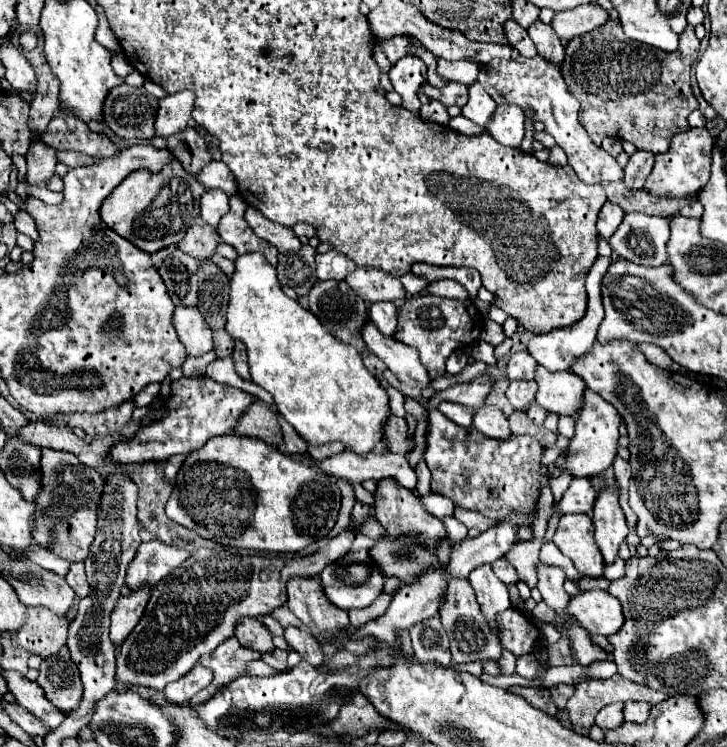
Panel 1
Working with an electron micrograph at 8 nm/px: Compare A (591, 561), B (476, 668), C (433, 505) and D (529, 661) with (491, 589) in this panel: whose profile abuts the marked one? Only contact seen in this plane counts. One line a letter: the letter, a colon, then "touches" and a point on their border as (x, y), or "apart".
A: apart
B: apart
C: apart
D: apart

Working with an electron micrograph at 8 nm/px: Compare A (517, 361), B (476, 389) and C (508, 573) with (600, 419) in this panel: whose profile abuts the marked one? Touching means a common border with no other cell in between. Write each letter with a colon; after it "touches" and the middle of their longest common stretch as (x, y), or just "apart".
A: apart
B: apart
C: apart

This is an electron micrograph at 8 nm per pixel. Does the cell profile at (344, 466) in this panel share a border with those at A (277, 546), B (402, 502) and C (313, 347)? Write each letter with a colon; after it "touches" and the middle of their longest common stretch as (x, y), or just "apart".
A: touches (321, 471)
B: touches (397, 481)
C: touches (359, 453)

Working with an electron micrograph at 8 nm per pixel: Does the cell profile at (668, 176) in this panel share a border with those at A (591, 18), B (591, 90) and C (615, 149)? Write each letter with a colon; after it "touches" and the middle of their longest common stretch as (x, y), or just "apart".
A: apart
B: touches (671, 141)
C: apart

